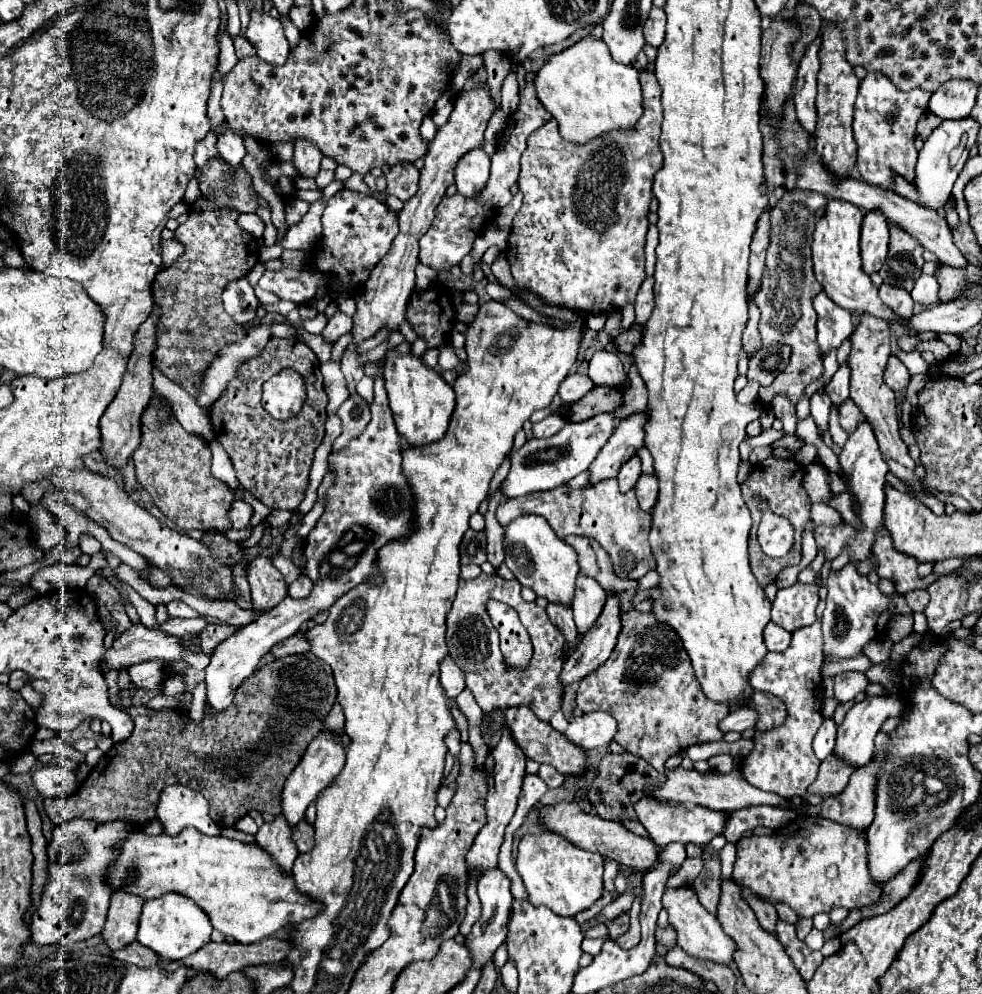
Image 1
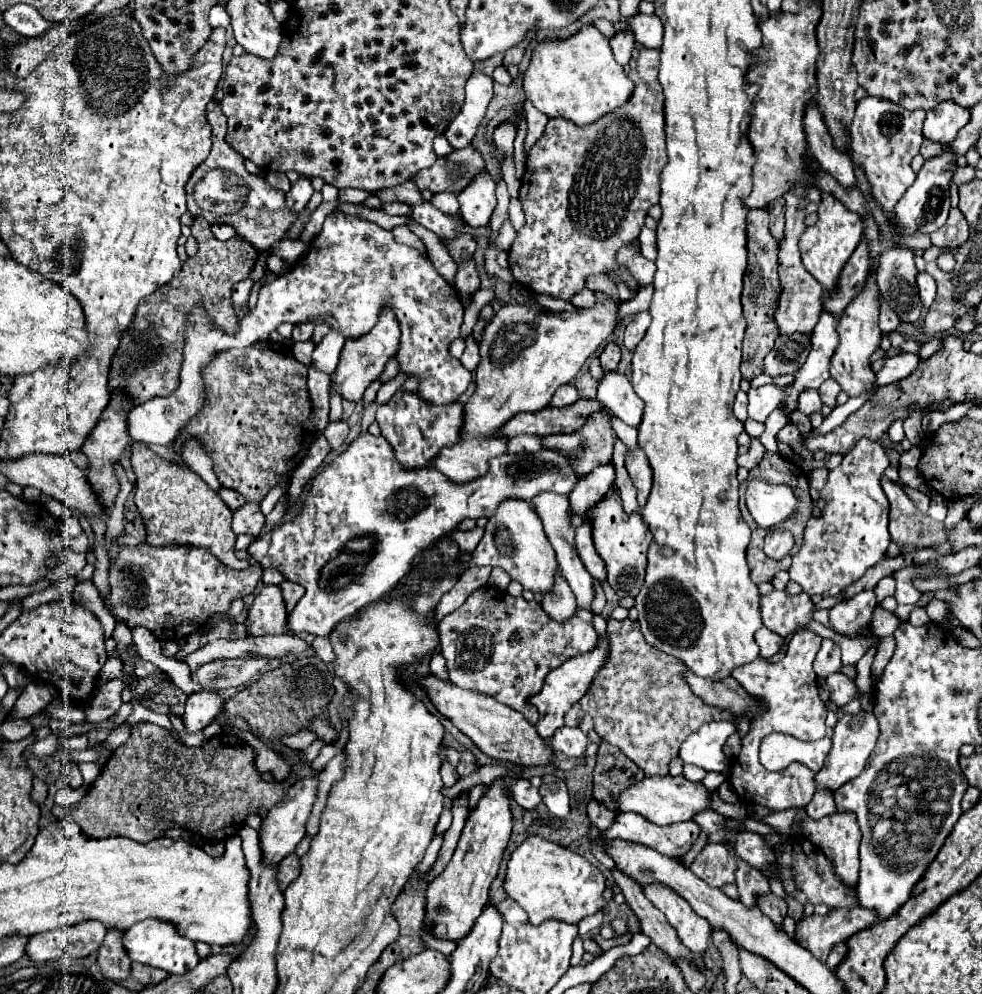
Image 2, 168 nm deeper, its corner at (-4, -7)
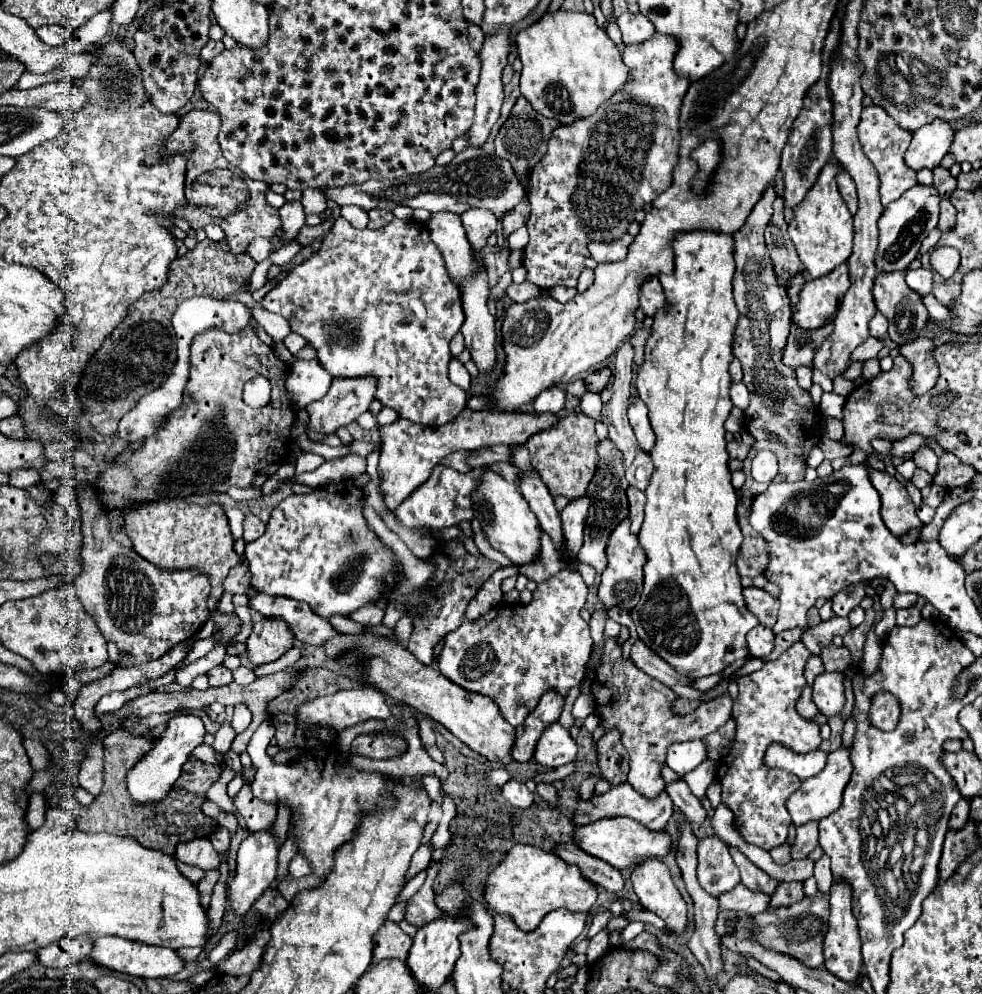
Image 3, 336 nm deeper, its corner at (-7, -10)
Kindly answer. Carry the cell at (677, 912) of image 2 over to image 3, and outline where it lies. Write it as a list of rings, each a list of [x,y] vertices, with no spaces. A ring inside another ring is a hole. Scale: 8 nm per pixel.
[[[648,857],[634,867],[630,879],[642,907],[664,919],[670,931],[682,933],[686,927],[686,901],[672,883],[668,867],[660,859]]]

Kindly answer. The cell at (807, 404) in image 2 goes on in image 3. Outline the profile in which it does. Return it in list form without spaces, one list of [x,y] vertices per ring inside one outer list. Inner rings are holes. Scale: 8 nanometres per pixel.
[[[796,367],[794,371],[796,371],[798,385],[804,389],[810,389],[812,387],[812,369],[810,367]]]

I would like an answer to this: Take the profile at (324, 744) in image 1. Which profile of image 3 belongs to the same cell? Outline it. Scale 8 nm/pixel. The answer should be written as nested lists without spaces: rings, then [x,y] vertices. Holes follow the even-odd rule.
[[[270,829],[262,833],[252,833],[248,835],[248,839],[242,841],[236,855],[236,875],[226,885],[226,901],[234,915],[244,915],[254,905],[254,901],[270,887],[270,883],[276,877],[276,859],[278,859],[278,845]]]

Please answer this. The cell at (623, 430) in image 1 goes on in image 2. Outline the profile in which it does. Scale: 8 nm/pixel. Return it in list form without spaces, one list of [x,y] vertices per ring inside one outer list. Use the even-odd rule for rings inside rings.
[[[613,462],[597,466],[589,476],[583,476],[569,494],[571,512],[585,514],[585,510],[595,506],[613,488],[613,484],[615,484]]]

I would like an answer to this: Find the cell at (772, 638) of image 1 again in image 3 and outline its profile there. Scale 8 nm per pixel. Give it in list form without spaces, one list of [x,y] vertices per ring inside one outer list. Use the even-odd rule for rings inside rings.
[[[758,625],[746,635],[750,657],[764,657],[774,649],[774,633],[770,627]]]

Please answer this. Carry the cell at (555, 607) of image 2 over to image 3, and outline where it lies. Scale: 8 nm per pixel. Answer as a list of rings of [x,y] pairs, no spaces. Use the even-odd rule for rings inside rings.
[[[542,531],[540,533],[540,555],[534,559],[534,563],[520,567],[520,573],[524,573],[528,579],[534,579],[536,583],[546,581],[554,573],[558,573],[562,567],[558,563],[556,545],[550,541],[550,537]]]

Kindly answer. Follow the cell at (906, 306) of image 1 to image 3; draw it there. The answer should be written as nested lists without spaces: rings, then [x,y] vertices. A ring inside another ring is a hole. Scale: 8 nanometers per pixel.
[[[876,313],[876,315],[870,319],[868,327],[870,327],[870,335],[876,337],[876,339],[880,339],[880,337],[886,337],[888,321],[884,321],[884,315],[882,315],[882,313]]]

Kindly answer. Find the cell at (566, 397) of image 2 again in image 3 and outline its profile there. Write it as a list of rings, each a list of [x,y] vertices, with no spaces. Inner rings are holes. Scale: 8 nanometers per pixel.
[[[552,387],[534,399],[534,409],[536,413],[546,413],[546,411],[558,413],[564,409],[564,401],[566,401],[566,393],[560,387]]]

